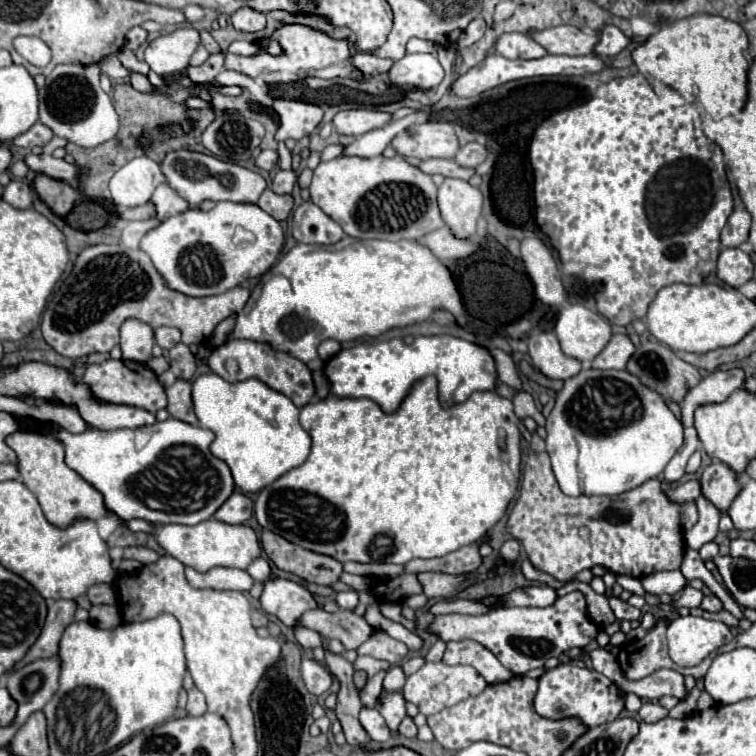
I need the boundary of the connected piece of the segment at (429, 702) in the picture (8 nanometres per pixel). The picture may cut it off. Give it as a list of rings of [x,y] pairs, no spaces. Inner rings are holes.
[[[428,662],[418,672],[408,676],[408,680],[402,688],[402,694],[408,702],[416,704],[422,714],[430,716],[430,714],[436,714],[448,706],[458,704],[464,698],[478,696],[486,686],[488,686],[486,680],[472,666],[448,666],[444,662],[434,662],[434,664]]]

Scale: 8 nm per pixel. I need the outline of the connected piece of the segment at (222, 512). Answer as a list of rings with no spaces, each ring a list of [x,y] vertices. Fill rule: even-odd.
[[[234,492],[214,514],[216,520],[226,524],[244,524],[254,512],[254,502],[240,492]]]

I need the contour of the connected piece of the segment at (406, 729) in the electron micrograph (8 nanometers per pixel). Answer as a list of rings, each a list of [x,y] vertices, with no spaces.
[[[406,716],[406,718],[400,722],[398,734],[400,734],[400,736],[406,736],[406,738],[416,738],[418,728],[416,728],[416,724],[414,724],[414,720],[412,720],[410,716]]]

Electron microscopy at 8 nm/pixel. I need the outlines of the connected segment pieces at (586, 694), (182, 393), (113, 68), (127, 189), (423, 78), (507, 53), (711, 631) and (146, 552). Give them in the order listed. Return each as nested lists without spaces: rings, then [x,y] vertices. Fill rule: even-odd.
[[[560,664],[554,670],[548,670],[538,680],[538,694],[534,698],[534,708],[544,718],[556,720],[566,716],[576,716],[588,728],[592,728],[592,726],[608,724],[618,718],[618,714],[624,708],[624,692],[612,680],[608,680],[604,674],[596,670],[580,668],[574,664]]]
[[[176,380],[170,388],[166,388],[166,396],[168,396],[166,410],[170,412],[172,418],[178,418],[182,422],[188,422],[188,424],[196,426],[198,420],[194,416],[190,388],[192,388],[190,382],[184,382],[184,380]]]
[[[108,56],[100,62],[100,68],[104,74],[108,74],[110,78],[124,78],[128,72],[124,72],[124,66],[120,64],[120,60],[116,56]]]
[[[140,156],[122,166],[110,180],[110,192],[116,206],[140,206],[150,200],[158,184],[166,182],[160,164]]]
[[[408,54],[400,58],[388,72],[390,80],[398,86],[432,88],[444,80],[444,68],[434,54]]]
[[[520,32],[502,34],[496,40],[496,52],[510,60],[516,60],[516,58],[530,60],[530,58],[542,58],[546,54],[546,50],[540,44],[536,44],[530,36]]]
[[[680,616],[666,630],[670,658],[678,666],[696,666],[710,652],[732,640],[732,632],[724,622],[698,616]]]
[[[128,546],[128,548],[124,548],[124,558],[134,558],[142,564],[150,564],[150,562],[158,560],[158,554],[146,546]]]

